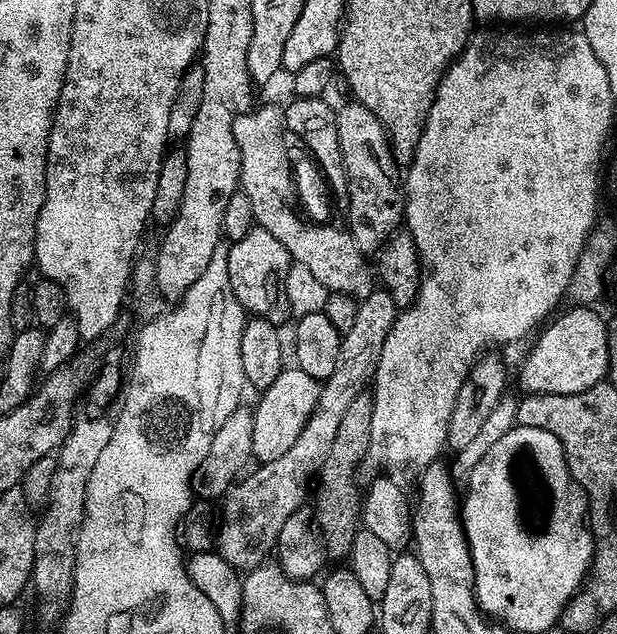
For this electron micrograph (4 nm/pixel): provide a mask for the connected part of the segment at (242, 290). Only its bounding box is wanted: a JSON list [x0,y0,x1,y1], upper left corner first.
[227,225,291,324]

